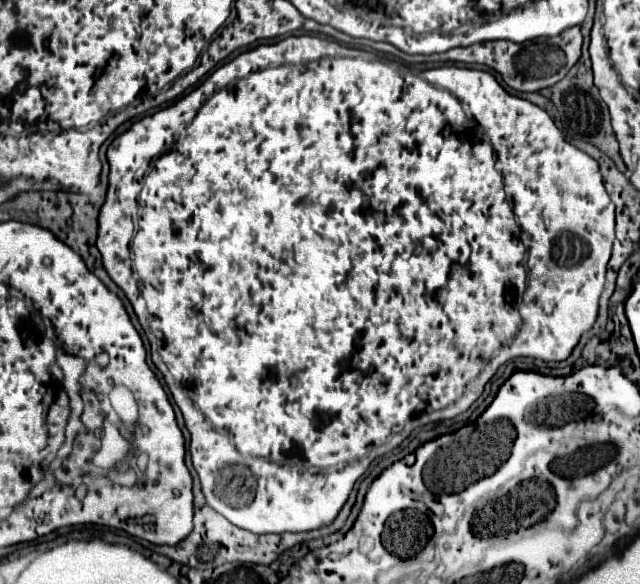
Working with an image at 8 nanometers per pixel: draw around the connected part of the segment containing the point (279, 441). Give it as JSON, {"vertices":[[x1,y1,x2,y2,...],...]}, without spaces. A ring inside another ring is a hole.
{"vertices":[[308,34,289,36,278,41,278,43,274,43,274,45,260,45,256,49,240,53,238,57,234,57,232,61,222,65,220,69,216,69,200,87,196,87,192,93,188,93,186,97,182,97,174,105,160,109,158,113,136,121,126,133,122,133,120,137,116,137,112,141,106,157,108,157,108,163,110,163,110,187,108,187,106,203,104,203,104,207,100,211,100,219,98,219,98,223,100,223,98,249,102,253,104,267,106,267,112,281,124,291,124,295,132,303,140,325,145,334,148,333,146,336,147,338,150,337,148,341,152,343,150,345,151,358,152,353,158,353,158,357,166,363,172,377,178,383,182,383,186,397,190,397,190,405,184,403,184,407,180,407,180,411,186,417,184,419,186,429,190,431,190,437,192,437,192,441,190,441,192,465,194,465,194,469,200,477,202,493,204,493,208,505,212,509,216,509,220,515,224,515,228,521,232,521,232,525,246,529,250,533,312,531,312,529,330,525,336,519,336,515,340,513,340,509,344,507,344,503,348,501,354,483,366,473,374,459,399,447,416,427,435,421,441,422,443,419,452,419,468,410,483,393,486,383,490,381,492,375,496,373,496,369,502,363,506,363,514,357,534,357,534,359,542,359,542,361,564,361,572,353,576,343,580,341,582,333,592,329,596,315,598,315,598,299,600,299,600,293,604,289,606,265,608,265,612,241,614,241,614,203,610,201,610,197,604,189,600,167,590,155,582,153,580,149,576,149,574,145,564,141,562,133,558,131,558,127,554,125,554,121,550,119,550,115,544,109,540,109,538,105,534,105,526,99,520,99,520,97,506,93,498,85,494,75,490,75,488,71,447,66,419,70,398,65,385,57,373,55,372,52,366,54,364,50,340,45,328,37],[580,219,590,221,590,225,582,225],[524,251,526,251,526,269,530,269,530,277,526,277,526,283,524,283,524,269,522,269],[522,287,526,289,524,301,522,301]]}

